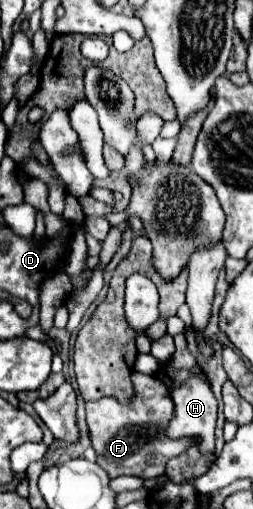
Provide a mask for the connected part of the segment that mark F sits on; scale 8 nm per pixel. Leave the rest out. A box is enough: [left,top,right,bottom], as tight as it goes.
[87,372,195,478]

